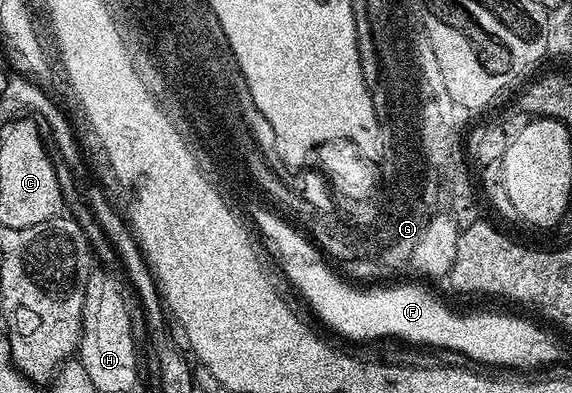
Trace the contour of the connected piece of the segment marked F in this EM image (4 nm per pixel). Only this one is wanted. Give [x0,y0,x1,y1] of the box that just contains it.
[290,263,556,367]

